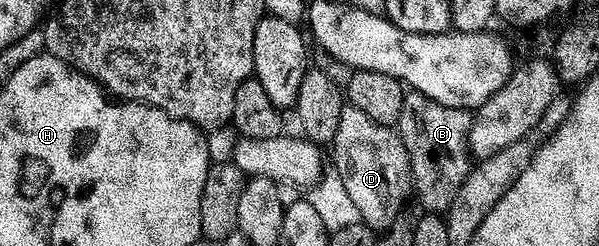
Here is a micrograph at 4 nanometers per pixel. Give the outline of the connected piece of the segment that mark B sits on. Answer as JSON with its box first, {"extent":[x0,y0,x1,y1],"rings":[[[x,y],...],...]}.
{"extent":[398,89,474,215],"rings":[[[409,89],[405,93],[398,133],[408,153],[414,198],[420,201],[421,211],[443,215],[450,204],[454,204],[458,188],[462,188],[474,165],[468,142],[472,132],[472,119],[473,115],[469,111],[438,104],[438,100],[430,100],[419,90]]]}

